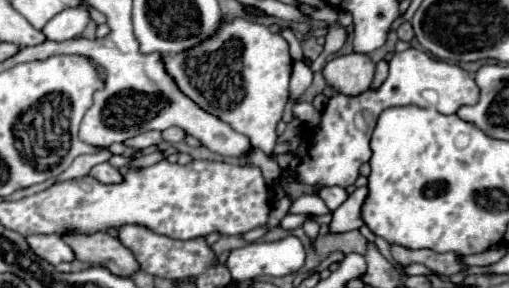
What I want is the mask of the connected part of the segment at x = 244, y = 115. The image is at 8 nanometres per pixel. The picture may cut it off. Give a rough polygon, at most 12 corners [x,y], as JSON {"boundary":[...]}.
{"boundary":[[247,18],[161,56],[201,110],[271,154],[293,58]]}

